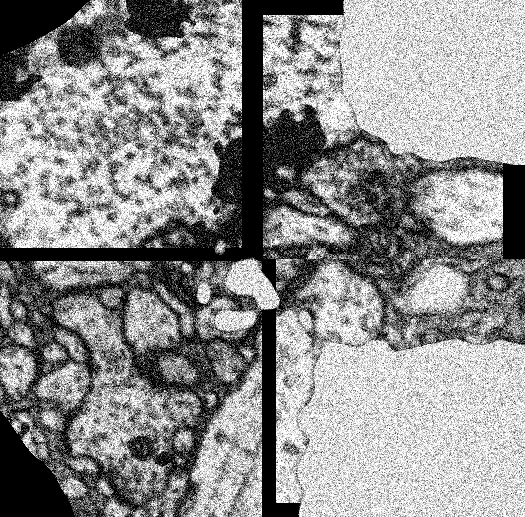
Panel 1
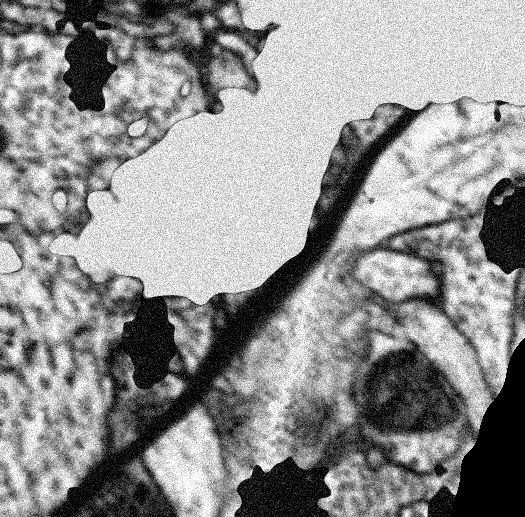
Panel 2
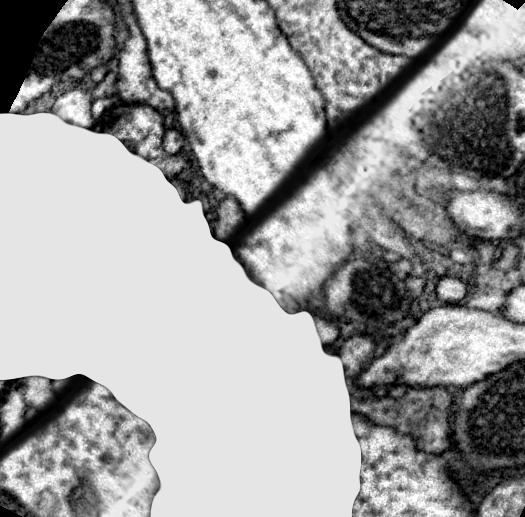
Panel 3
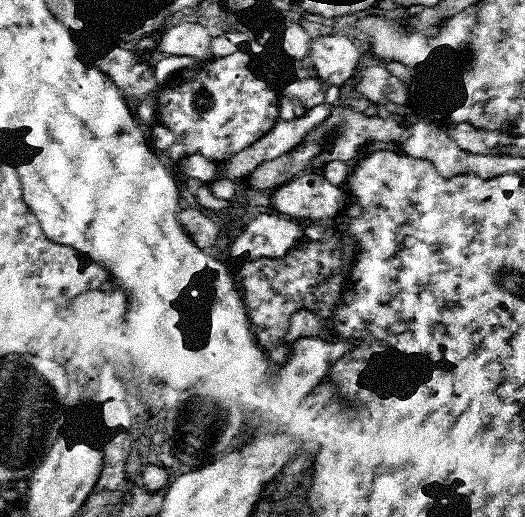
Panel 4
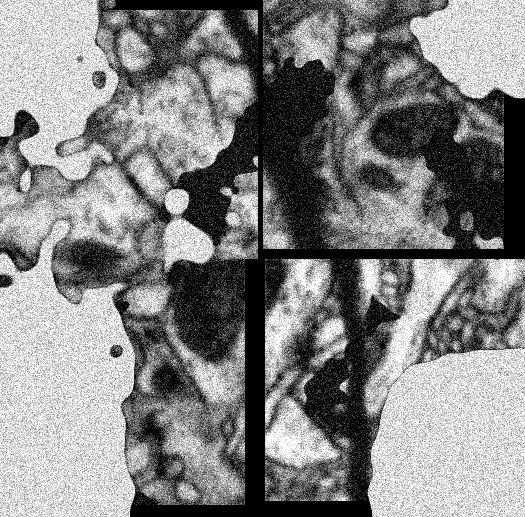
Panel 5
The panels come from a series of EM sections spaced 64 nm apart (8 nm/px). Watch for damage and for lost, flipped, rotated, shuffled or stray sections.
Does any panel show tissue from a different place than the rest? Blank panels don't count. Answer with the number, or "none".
5

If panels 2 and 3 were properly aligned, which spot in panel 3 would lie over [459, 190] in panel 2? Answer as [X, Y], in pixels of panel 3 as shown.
[288, 94]

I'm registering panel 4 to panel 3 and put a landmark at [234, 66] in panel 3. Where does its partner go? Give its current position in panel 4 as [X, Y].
[69, 149]

